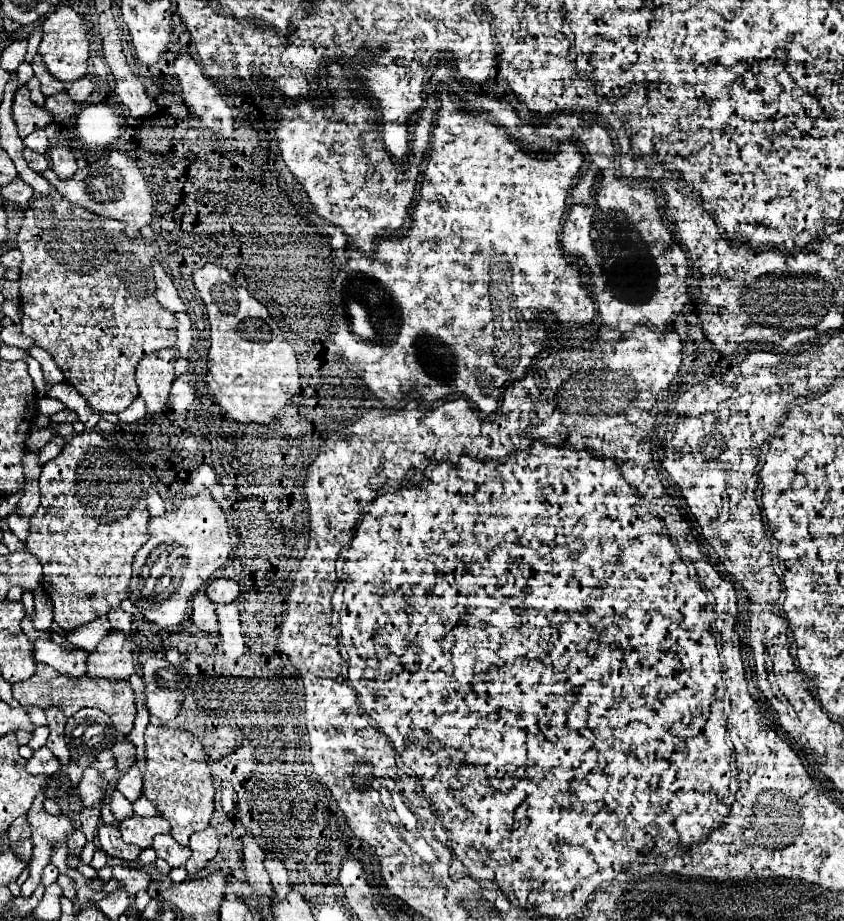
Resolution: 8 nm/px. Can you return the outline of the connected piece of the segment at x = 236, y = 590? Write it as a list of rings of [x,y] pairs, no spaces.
[[[215,579],[207,585],[205,593],[213,603],[231,603],[241,593],[241,585],[231,579]]]

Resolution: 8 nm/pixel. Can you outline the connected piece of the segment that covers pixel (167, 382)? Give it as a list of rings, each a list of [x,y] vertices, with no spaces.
[[[161,349],[161,351],[147,355],[137,365],[139,397],[145,401],[149,413],[163,411],[163,407],[167,403],[167,395],[175,381],[173,361],[175,361],[175,351]]]

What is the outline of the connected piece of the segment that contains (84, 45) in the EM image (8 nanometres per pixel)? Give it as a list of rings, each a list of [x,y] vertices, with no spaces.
[[[59,7],[57,11],[49,13],[49,17],[43,23],[43,39],[39,43],[39,55],[43,57],[47,71],[63,83],[73,83],[87,75],[87,59],[89,59],[87,31],[83,27],[81,17],[71,7]]]

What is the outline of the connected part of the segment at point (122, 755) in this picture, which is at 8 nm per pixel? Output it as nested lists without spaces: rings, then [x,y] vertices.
[[[119,741],[113,745],[113,755],[117,761],[117,769],[125,773],[131,765],[135,765],[135,745],[129,741]]]

